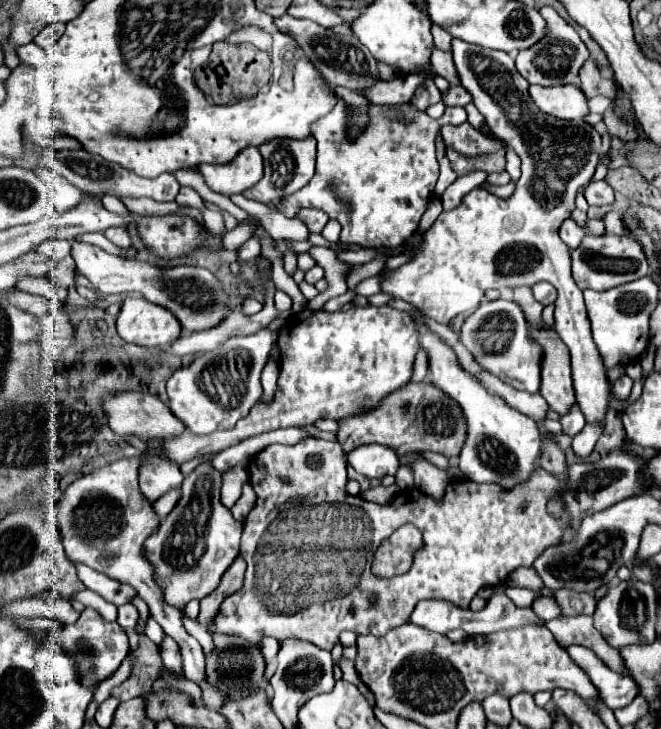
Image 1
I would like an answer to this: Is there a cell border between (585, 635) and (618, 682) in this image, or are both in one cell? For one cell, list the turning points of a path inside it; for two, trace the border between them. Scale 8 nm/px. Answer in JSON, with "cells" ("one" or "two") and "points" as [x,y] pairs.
{"cells":"two","points":[[566,648],[573,645],[586,647],[593,651],[599,659],[606,662],[611,669],[621,673],[626,672]]}

